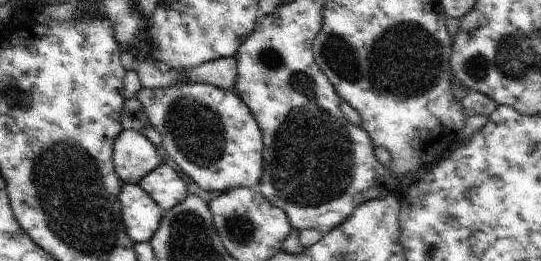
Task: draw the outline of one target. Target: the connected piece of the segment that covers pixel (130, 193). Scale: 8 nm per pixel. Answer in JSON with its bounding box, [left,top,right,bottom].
[119,183,165,244]

